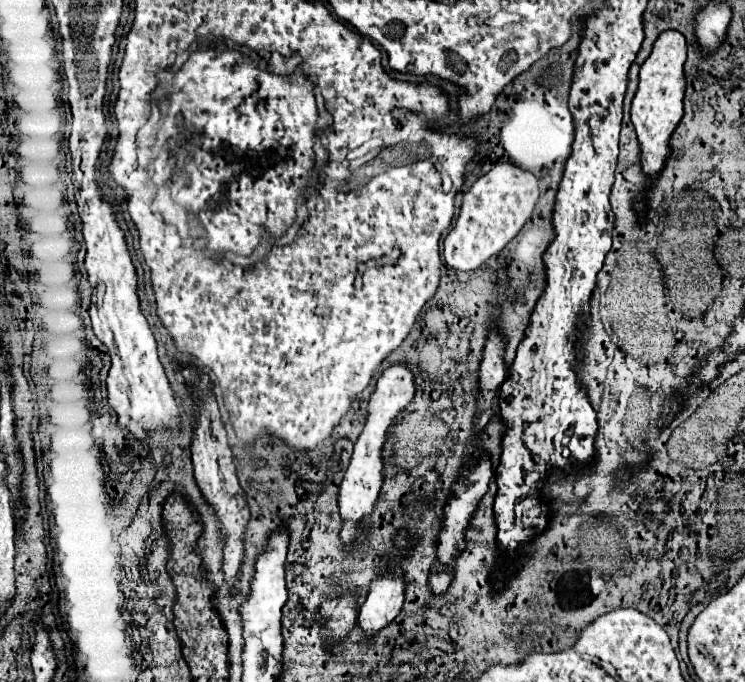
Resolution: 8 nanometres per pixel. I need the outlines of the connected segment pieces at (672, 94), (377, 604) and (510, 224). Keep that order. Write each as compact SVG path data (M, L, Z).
M665 30L655 40L649 58L641 64L641 70L639 70L639 86L631 102L631 122L635 126L637 138L643 148L643 170L649 176L653 176L663 168L665 158L669 156L669 136L683 116L685 58L687 58L685 36L677 30Z
M395 570L391 576L373 580L371 592L359 610L359 626L365 630L365 634L375 634L391 620L395 620L403 606L403 594L405 584L401 570Z
M511 162L497 164L491 172L483 174L465 192L455 228L451 228L443 242L445 262L455 270L475 270L499 254L529 220L537 202L537 182L537 176Z

